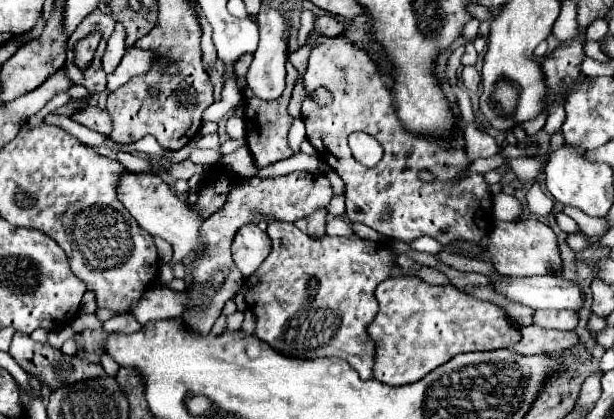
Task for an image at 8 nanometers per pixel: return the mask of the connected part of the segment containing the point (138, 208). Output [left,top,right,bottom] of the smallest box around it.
[117,171,201,281]

